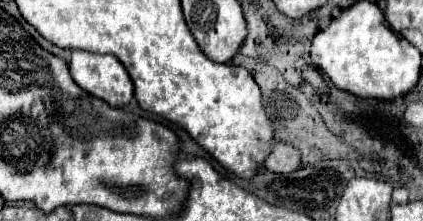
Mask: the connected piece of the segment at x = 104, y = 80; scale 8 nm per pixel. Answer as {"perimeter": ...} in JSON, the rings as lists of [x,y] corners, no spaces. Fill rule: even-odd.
{"perimeter":[[[73,51],[69,71],[81,89],[111,107],[125,107],[133,99],[133,81],[113,55]]]}

